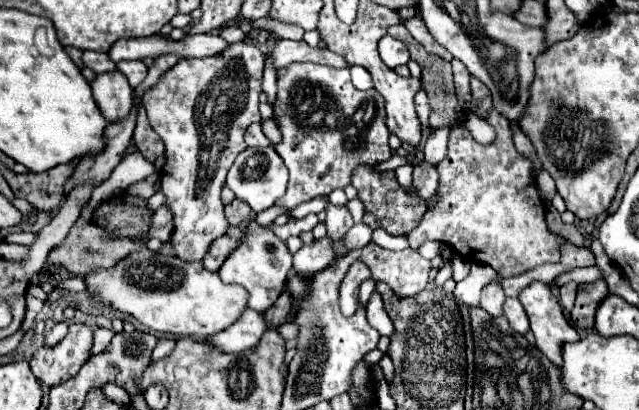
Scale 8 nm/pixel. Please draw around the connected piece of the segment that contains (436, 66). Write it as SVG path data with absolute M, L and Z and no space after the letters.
M403 24L389 26L389 34L409 46L411 58L423 70L423 90L427 92L429 104L431 104L429 126L431 128L451 126L459 118L459 112L461 112L459 102L455 98L451 64L439 56L425 52L425 48L411 38L411 34L405 30Z

